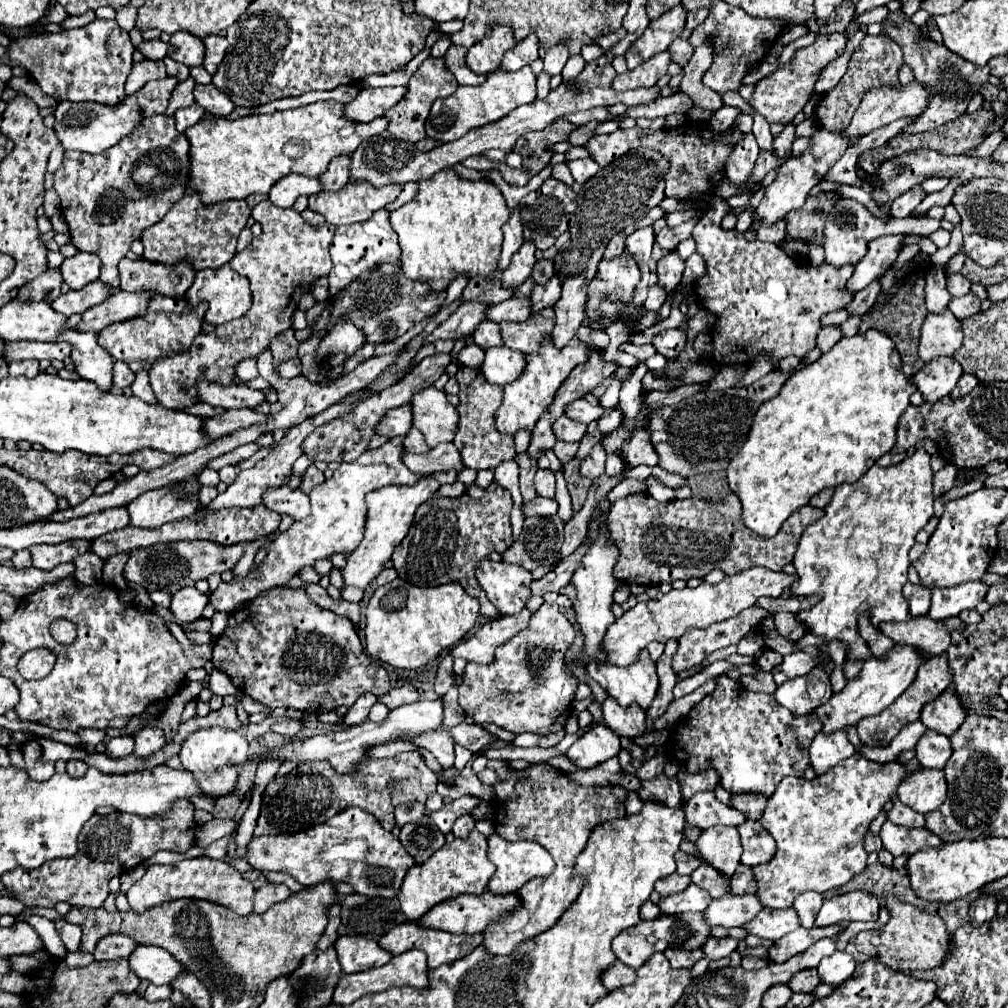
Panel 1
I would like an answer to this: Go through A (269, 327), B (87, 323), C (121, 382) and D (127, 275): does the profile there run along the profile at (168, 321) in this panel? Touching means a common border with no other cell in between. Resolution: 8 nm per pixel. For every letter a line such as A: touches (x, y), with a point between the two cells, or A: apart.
A: touches (175, 354)
B: touches (130, 318)
C: touches (126, 365)
D: touches (167, 295)

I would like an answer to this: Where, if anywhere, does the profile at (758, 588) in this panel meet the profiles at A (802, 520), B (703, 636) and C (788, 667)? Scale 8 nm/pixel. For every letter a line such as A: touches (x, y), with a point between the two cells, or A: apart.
A: touches (755, 565)
B: touches (715, 622)
C: apart

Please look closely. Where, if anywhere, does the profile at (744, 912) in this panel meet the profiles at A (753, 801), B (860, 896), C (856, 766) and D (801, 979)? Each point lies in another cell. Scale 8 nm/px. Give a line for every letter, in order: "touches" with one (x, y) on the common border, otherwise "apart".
A: apart
B: apart
C: touches (759, 899)
D: apart

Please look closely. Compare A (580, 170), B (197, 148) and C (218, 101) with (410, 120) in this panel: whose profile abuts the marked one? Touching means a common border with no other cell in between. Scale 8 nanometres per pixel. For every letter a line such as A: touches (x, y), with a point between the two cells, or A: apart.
A: apart
B: touches (387, 121)
C: apart

